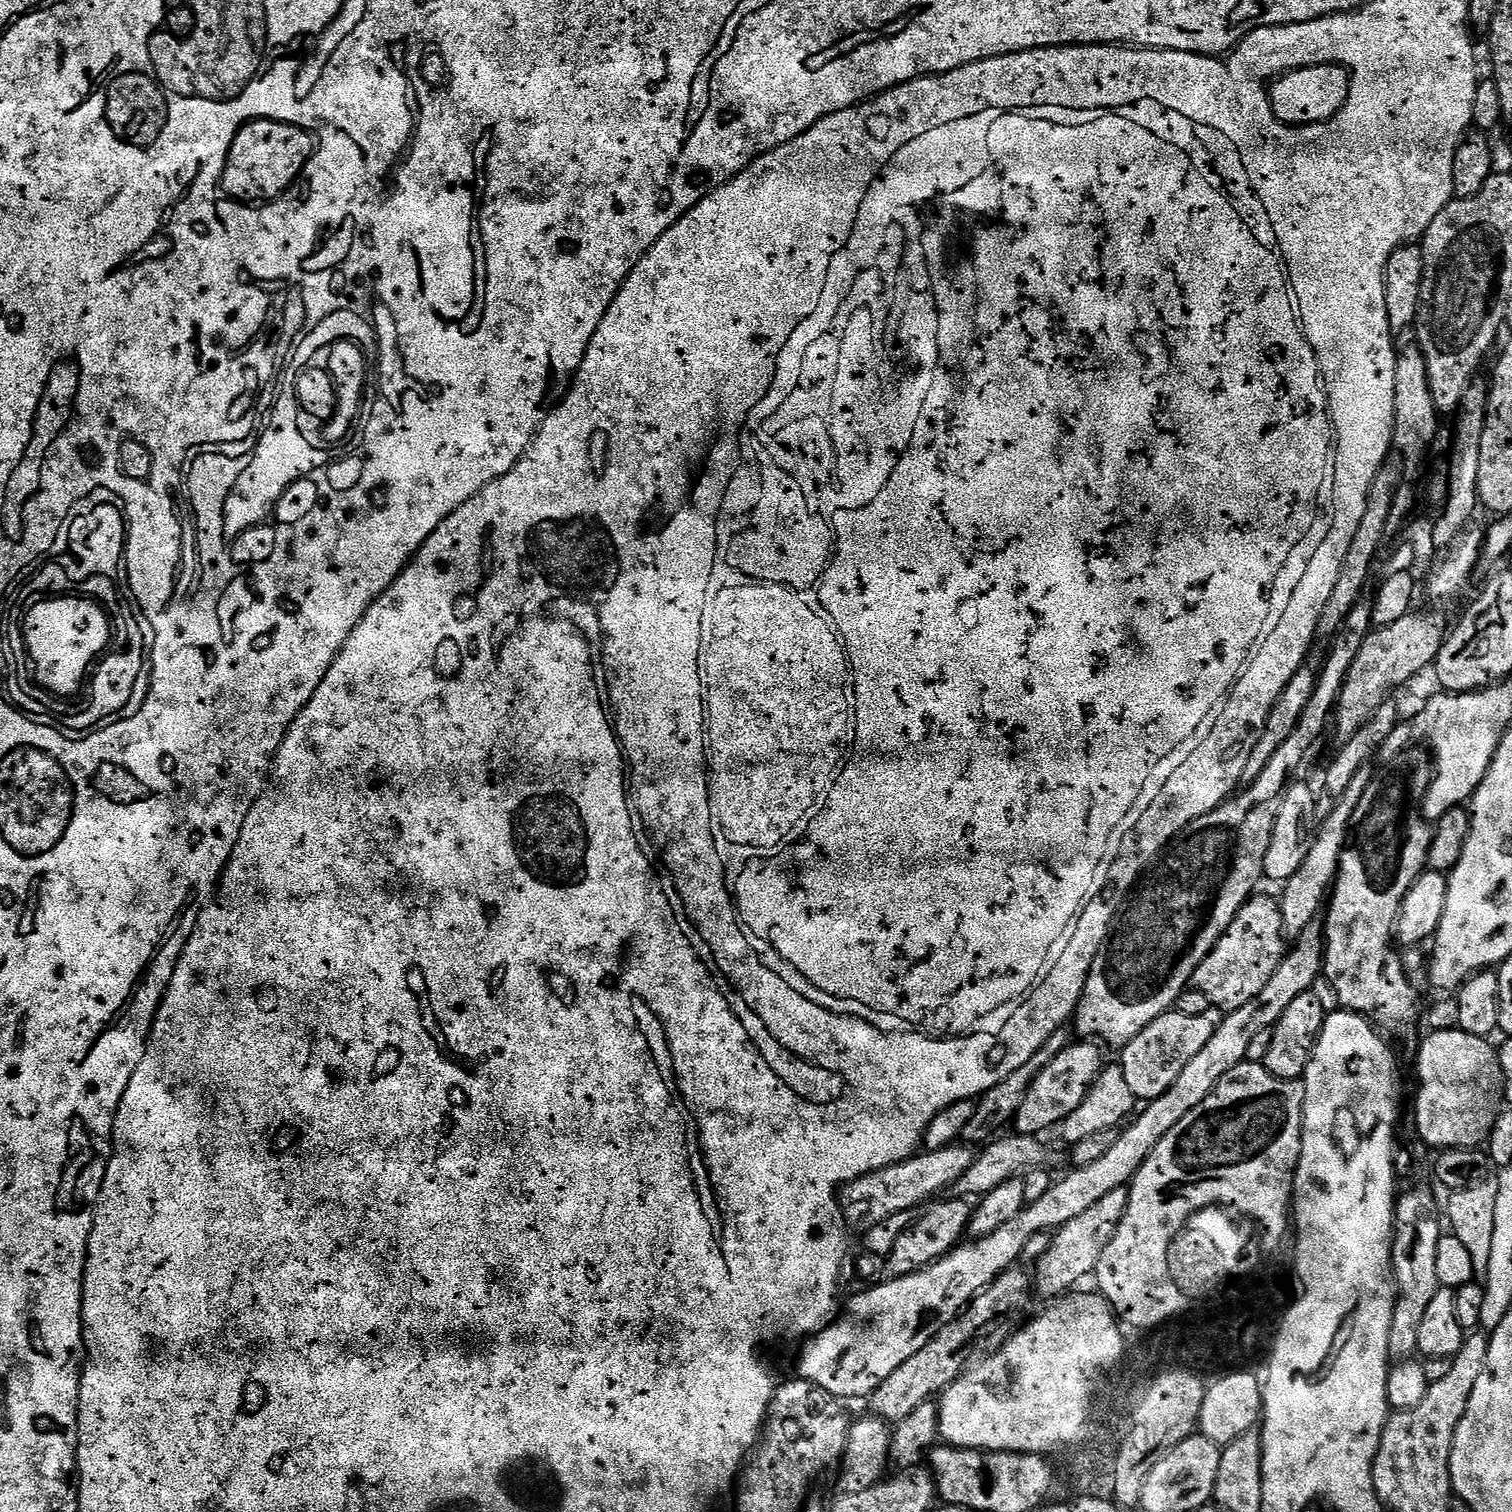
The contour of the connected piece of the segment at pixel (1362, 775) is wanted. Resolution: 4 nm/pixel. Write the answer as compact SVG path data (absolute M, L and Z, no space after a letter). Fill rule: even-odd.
M1366 767L1354 774L1354 782L1346 786L1346 794L1342 794L1342 798L1331 805L1332 813L1325 820L1323 817L1312 841L1310 854L1306 854L1306 862L1302 862L1302 866L1298 866L1298 874L1291 876L1283 885L1284 896L1281 895L1279 901L1285 937L1299 938L1305 930L1317 923L1340 871L1340 856L1350 836L1352 815L1358 802L1362 802L1362 794L1366 794L1366 786L1374 778L1372 771L1371 767Z

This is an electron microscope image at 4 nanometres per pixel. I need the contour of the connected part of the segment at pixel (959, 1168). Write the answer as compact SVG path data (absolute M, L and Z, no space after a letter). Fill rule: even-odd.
M949 1146L937 1152L921 1151L909 1160L897 1164L885 1163L883 1166L873 1167L870 1175L852 1180L840 1189L838 1199L844 1219L849 1222L868 1219L879 1222L889 1220L899 1212L917 1208L920 1204L939 1197L943 1188L951 1189L956 1180L962 1178L966 1170L970 1170L973 1159L971 1147Z

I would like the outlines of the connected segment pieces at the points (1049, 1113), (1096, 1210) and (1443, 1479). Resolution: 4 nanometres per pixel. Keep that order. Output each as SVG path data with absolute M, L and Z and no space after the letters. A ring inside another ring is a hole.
M1084 1038L1069 1043L1034 1078L1014 1115L1015 1131L1021 1136L1039 1137L1047 1128L1063 1125L1064 1119L1082 1104L1082 1098L1092 1088L1106 1066L1105 1049L1099 1043ZM1080 1043L1080 1044L1076 1044ZM1100 1048L1101 1049L1100 1049Z
M1127 1187L1114 1190L1106 1194L1099 1202L1094 1202L1090 1210L1078 1214L1078 1218L1070 1218L1061 1228L1055 1229L1048 1248L1035 1261L1036 1276L1034 1272L1034 1288L1047 1298L1057 1298L1065 1293L1071 1293L1077 1287L1079 1280L1084 1280L1096 1271L1098 1258L1106 1248L1110 1238L1116 1233L1116 1228L1122 1222L1122 1214L1128 1205Z
M1472 1334L1465 1339L1462 1350L1452 1360L1449 1376L1442 1378L1442 1382L1429 1384L1426 1398L1422 1398L1422 1402L1418 1402L1418 1406L1401 1412L1393 1411L1389 1415L1388 1424L1380 1438L1380 1456L1383 1459L1388 1459L1400 1471L1397 1473L1419 1474L1424 1477L1420 1478L1420 1488L1422 1488L1420 1492L1426 1492L1426 1494L1432 1494L1432 1496L1450 1496L1448 1479L1452 1467L1452 1443L1456 1441L1456 1428L1462 1422L1462 1418L1466 1415L1472 1403L1474 1385L1478 1383L1480 1376L1485 1375L1490 1364L1490 1361L1488 1361L1488 1340L1484 1336L1476 1335L1480 1334Z

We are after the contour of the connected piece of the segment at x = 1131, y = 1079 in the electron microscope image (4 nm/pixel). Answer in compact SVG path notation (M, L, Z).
M1175 1010L1163 1012L1142 1030L1142 1034L1138 1034L1124 1047L1119 1053L1118 1063L1137 1101L1154 1101L1164 1096L1170 1086L1174 1086L1178 1074L1182 1074L1182 1070L1190 1066L1190 1061L1202 1050L1202 1046L1210 1042L1217 1026L1217 1021L1212 1019L1211 1015L1195 1016Z

